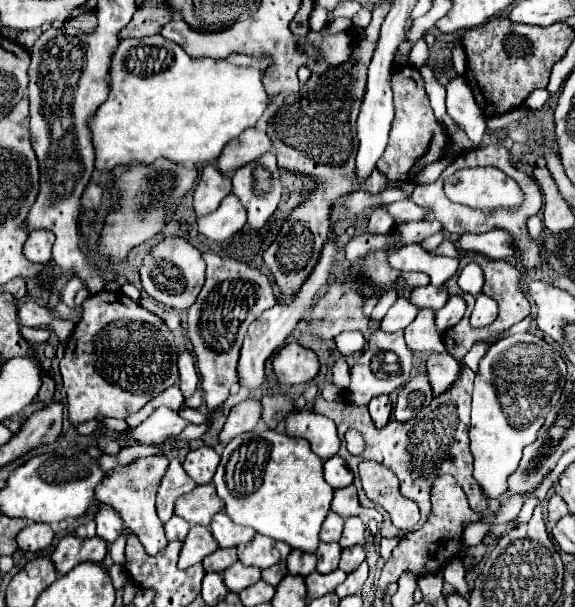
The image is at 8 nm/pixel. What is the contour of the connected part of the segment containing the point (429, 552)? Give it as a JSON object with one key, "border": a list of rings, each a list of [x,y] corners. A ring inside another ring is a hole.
{"border":[[[439,475],[439,477],[433,479],[433,483],[431,483],[431,503],[433,503],[433,511],[431,511],[431,517],[427,519],[427,523],[417,531],[405,533],[399,547],[393,551],[391,559],[385,563],[385,567],[381,571],[381,577],[379,577],[379,587],[383,591],[387,591],[387,585],[391,581],[397,581],[403,571],[415,571],[417,575],[431,573],[431,571],[441,569],[447,559],[461,555],[463,553],[461,527],[465,523],[473,523],[473,521],[481,519],[479,513],[469,509],[469,503],[467,503],[467,497],[465,497],[463,489],[451,475]],[[449,541],[453,543],[453,549],[445,549]]]}

